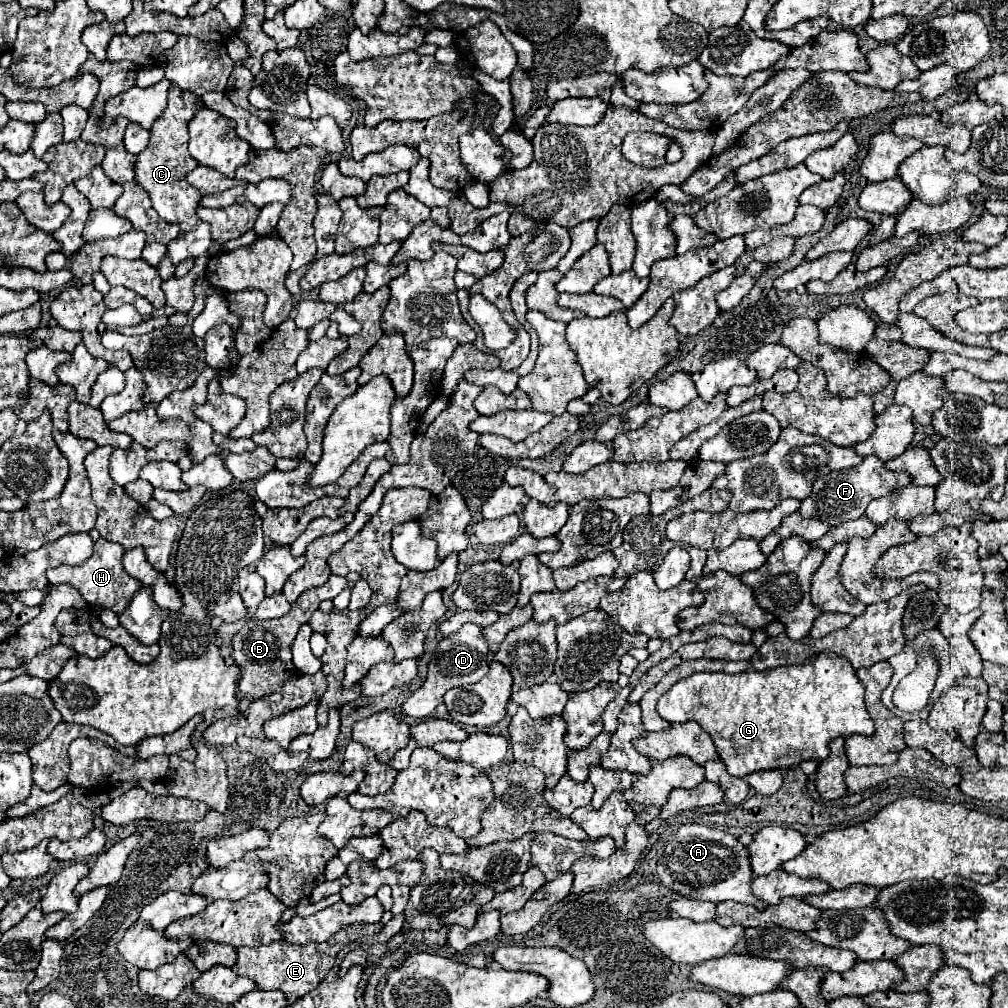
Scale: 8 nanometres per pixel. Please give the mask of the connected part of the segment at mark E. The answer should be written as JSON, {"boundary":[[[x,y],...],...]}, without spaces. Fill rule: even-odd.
{"boundary":[[[278,941],[278,943],[270,943],[266,947],[240,947],[238,961],[232,967],[232,971],[254,979],[256,987],[262,991],[268,991],[268,989],[282,991],[288,999],[288,1005],[292,1005],[296,999],[300,999],[302,995],[316,989],[316,985],[334,967],[336,955],[338,955],[336,941],[314,943],[314,945],[292,945],[292,943]]]}

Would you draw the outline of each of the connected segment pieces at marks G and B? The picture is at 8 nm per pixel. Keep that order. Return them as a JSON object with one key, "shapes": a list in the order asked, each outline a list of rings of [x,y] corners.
{"shapes":[[[[818,653],[802,665],[782,665],[762,673],[694,673],[678,681],[672,691],[662,695],[656,709],[668,723],[700,723],[700,727],[712,735],[718,755],[726,763],[728,773],[734,777],[744,777],[762,769],[784,769],[800,765],[802,761],[824,761],[826,755],[830,755],[828,743],[834,737],[868,737],[875,730],[872,719],[864,709],[864,687],[858,683],[856,671],[842,655],[836,653]]],[[[332,575],[324,585],[312,587],[310,591],[304,591],[292,603],[292,611],[286,613],[284,617],[270,619],[270,621],[258,621],[258,619],[246,621],[246,625],[232,637],[232,647],[234,647],[232,657],[242,667],[238,689],[242,693],[252,695],[254,699],[260,699],[264,695],[280,691],[282,685],[284,685],[284,681],[290,679],[290,675],[296,675],[296,667],[292,663],[292,653],[290,653],[290,645],[292,645],[298,629],[304,623],[308,623],[308,619],[312,617],[312,613],[318,609],[318,605],[324,599],[334,599],[346,587],[348,587],[348,579],[346,577]]]]}

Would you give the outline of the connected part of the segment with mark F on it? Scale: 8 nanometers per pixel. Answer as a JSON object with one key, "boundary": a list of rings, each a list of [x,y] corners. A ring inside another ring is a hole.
{"boundary":[[[870,455],[864,457],[864,461],[852,469],[844,469],[844,471],[832,471],[830,475],[818,479],[812,485],[812,493],[800,501],[800,509],[798,513],[802,517],[812,517],[812,519],[820,519],[824,523],[828,523],[830,527],[838,527],[842,523],[854,521],[858,517],[864,515],[866,505],[882,495],[890,495],[894,489],[906,487],[910,483],[910,475],[906,473],[892,473],[884,467],[884,463]]]}

